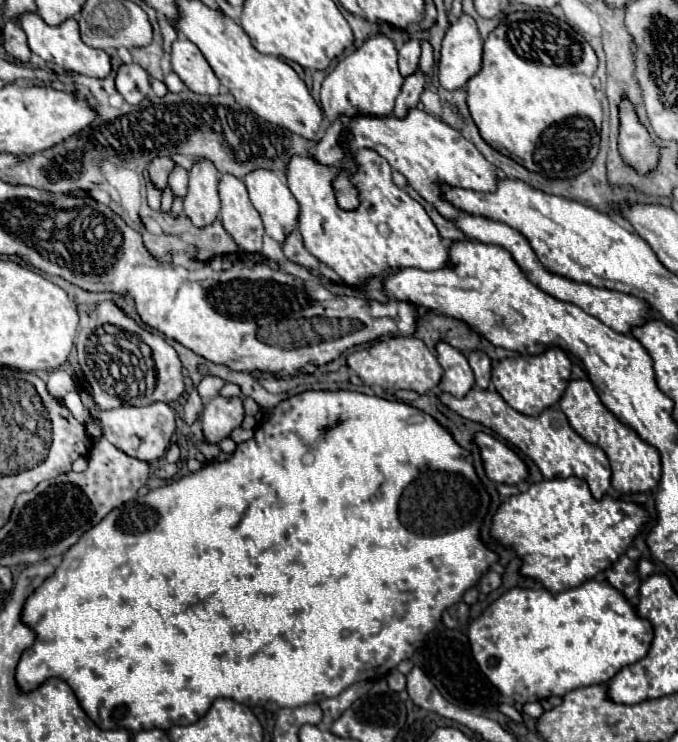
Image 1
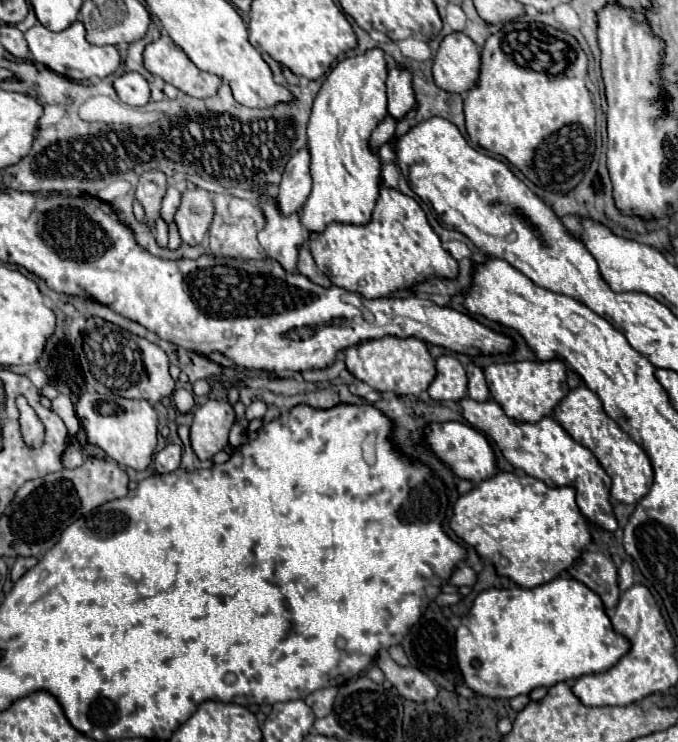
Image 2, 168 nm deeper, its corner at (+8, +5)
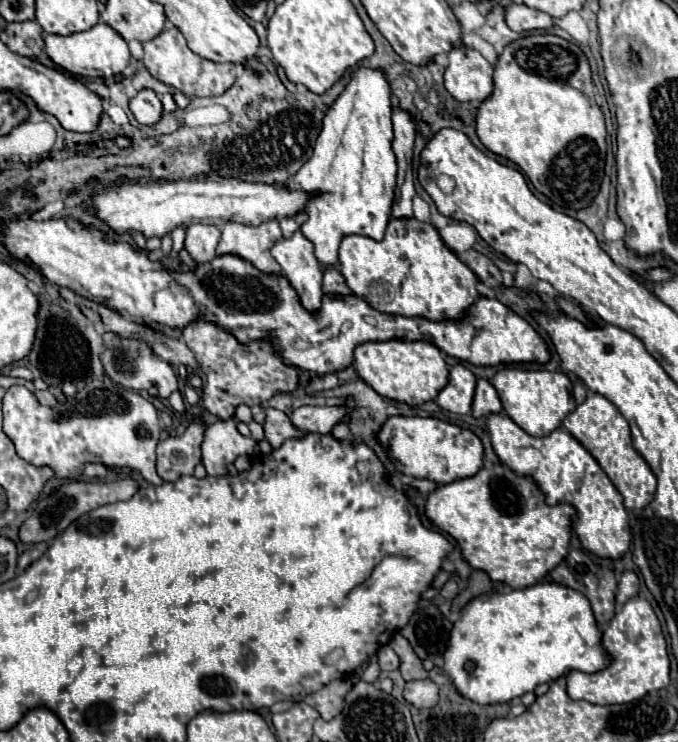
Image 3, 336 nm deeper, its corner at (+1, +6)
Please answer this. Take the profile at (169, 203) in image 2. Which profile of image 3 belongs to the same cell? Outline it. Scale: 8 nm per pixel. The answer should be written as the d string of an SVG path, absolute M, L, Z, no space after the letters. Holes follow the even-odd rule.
M176 228L170 236L172 236L172 240L174 240L174 250L172 250L172 252L174 252L174 256L178 258L180 266L184 266L184 262L182 262L182 260L180 260L180 256L178 256L178 254L180 254L180 250L184 248L184 228Z

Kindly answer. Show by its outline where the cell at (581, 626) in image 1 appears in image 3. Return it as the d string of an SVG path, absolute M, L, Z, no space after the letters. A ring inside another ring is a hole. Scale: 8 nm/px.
M538 582L534 586L528 586L528 588L520 588L520 590L512 590L508 594L482 594L478 598L474 598L472 602L468 602L462 612L460 612L460 620L454 622L452 630L450 630L450 640L446 642L446 652L444 652L444 666L442 666L442 672L452 680L452 684L456 686L456 690L466 696L468 700L476 702L476 704L500 704L500 702L510 702L512 698L518 698L526 692L532 692L538 684L544 684L544 682L550 682L550 680L556 680L558 676L564 676L568 674L570 670L580 670L580 672L598 672L602 668L608 666L608 656L604 654L602 650L602 644L600 644L600 630L594 622L594 614L592 614L592 608L590 608L590 602L586 600L586 596L582 596L580 592L574 592L562 584L556 584L556 582Z

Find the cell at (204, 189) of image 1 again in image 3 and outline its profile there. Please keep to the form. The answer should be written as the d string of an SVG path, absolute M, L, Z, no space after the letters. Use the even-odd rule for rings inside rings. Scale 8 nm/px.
M194 224L186 228L186 250L196 262L210 262L216 256L220 230L216 226Z

